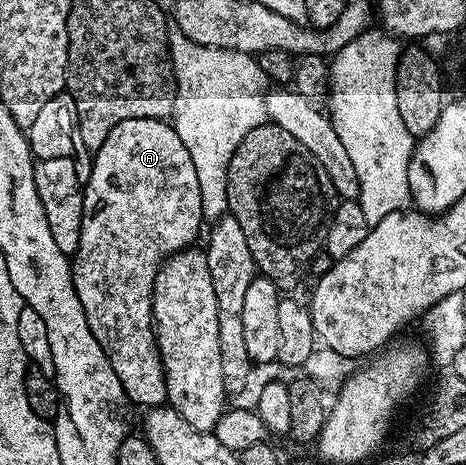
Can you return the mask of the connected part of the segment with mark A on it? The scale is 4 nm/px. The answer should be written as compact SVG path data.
M144 117L143 119L123 119L103 139L103 147L95 150L95 156L88 170L87 180L83 185L83 223L79 235L79 247L72 254L71 264L73 266L73 282L75 291L79 295L79 303L83 303L83 315L87 315L87 324L91 326L91 335L99 339L99 347L111 359L111 367L115 367L115 375L119 375L119 383L123 383L123 391L134 406L156 407L166 404L169 392L165 386L165 369L161 366L161 352L157 346L157 335L153 323L153 284L157 278L157 272L162 265L181 250L190 248L201 229L203 218L201 215L201 196L199 195L199 175L195 175L195 163L191 163L191 151L183 147L183 139L173 130L168 120L160 117Z

